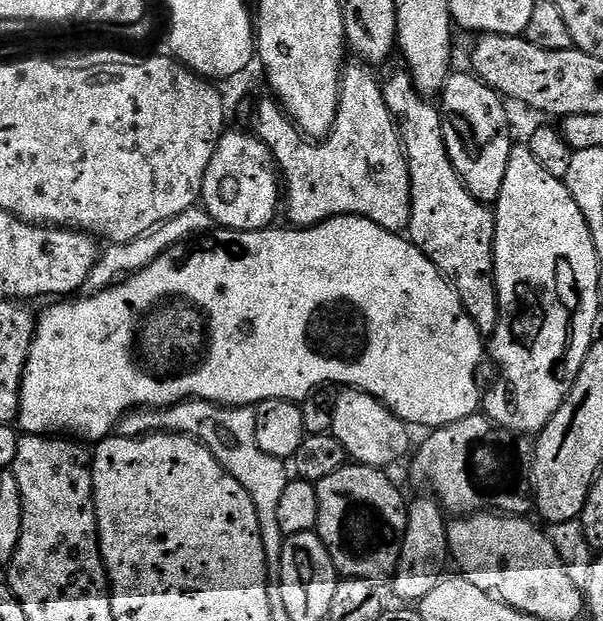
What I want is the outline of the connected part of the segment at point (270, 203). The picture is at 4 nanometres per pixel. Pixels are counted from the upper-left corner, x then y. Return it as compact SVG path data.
M231 129L224 133L219 147L213 152L213 160L209 160L209 168L205 168L201 206L212 223L224 230L265 230L274 223L271 221L275 218L275 209L281 206L281 178L277 173L275 158L258 136Z

